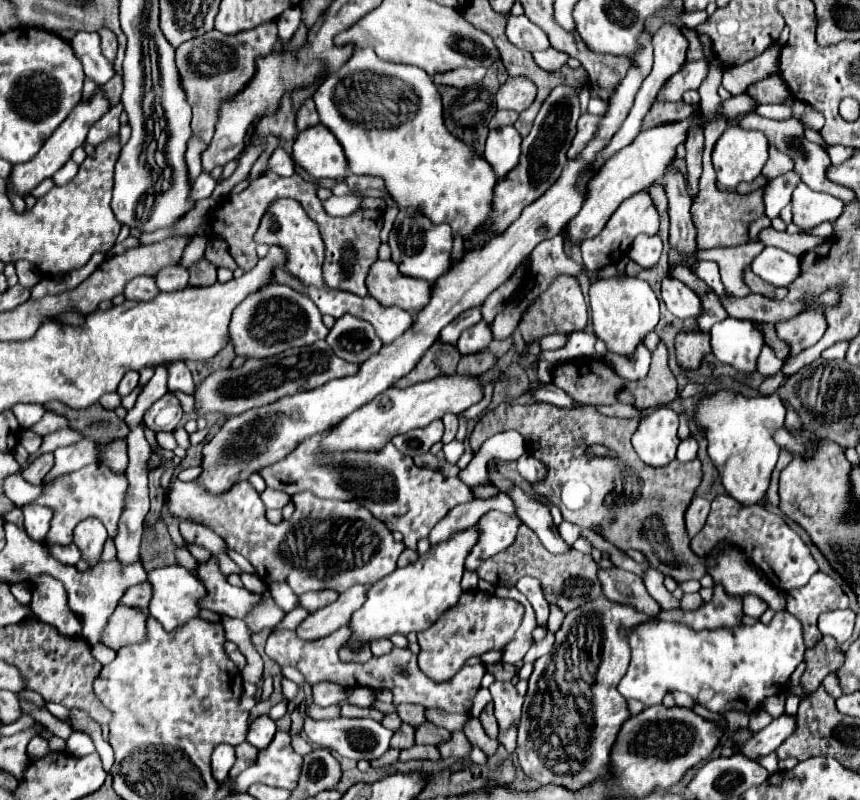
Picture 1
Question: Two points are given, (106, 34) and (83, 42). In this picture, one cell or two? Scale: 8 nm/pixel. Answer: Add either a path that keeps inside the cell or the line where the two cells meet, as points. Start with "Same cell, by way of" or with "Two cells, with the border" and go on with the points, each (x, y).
Two cells, with the border (99, 32), (101, 37), (102, 53), (104, 54), (104, 57), (106, 57), (106, 59), (108, 59), (108, 61), (111, 64), (113, 64)

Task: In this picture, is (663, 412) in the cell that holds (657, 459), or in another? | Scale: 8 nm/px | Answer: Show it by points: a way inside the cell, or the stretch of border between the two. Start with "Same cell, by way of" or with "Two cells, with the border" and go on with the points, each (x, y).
Same cell, by way of (662, 451)

